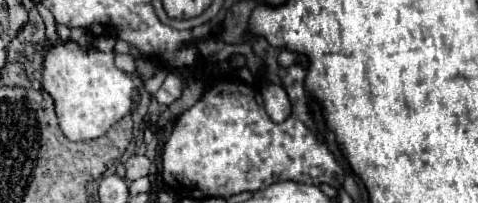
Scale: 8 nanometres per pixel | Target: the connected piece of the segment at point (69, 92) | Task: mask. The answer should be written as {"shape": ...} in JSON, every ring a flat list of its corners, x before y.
{"shape":[[71,41,51,49,45,57,43,87,55,99,61,131,71,141,97,139,133,107,133,79,113,65,115,53,101,53,95,47,85,53]]}

